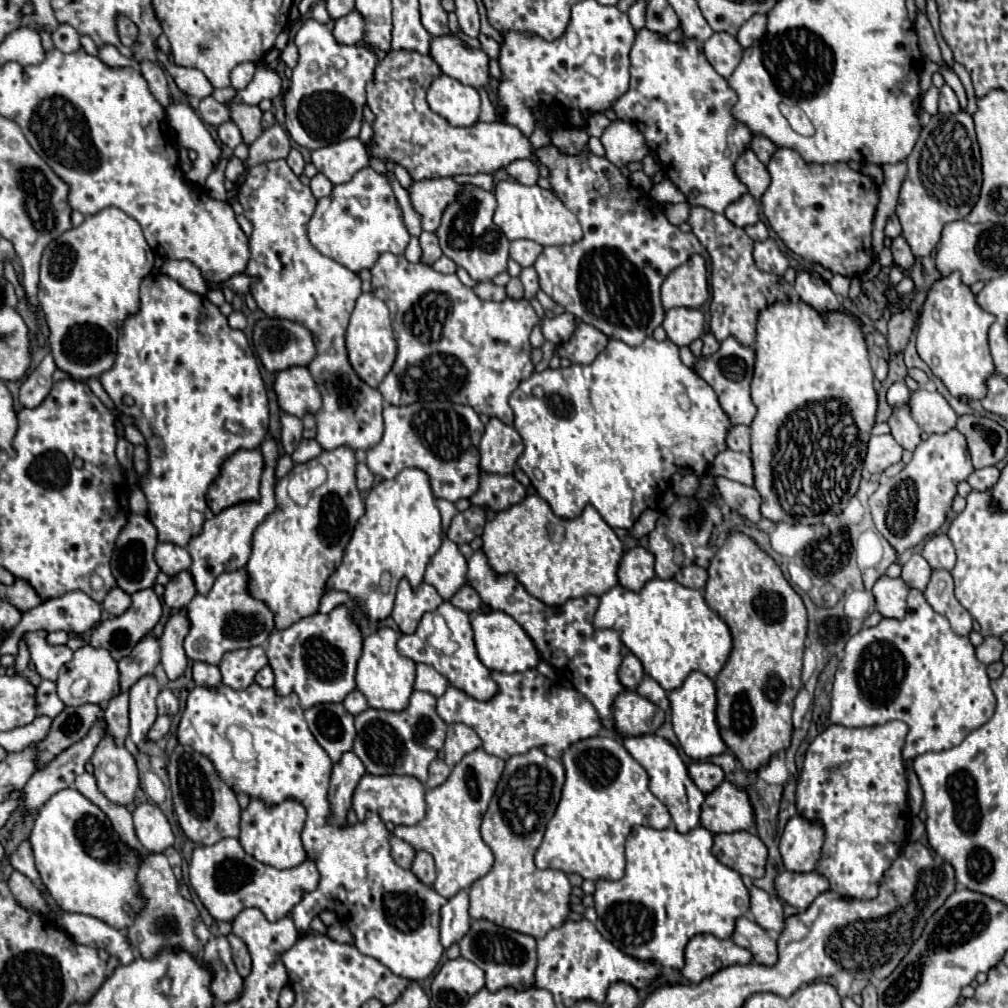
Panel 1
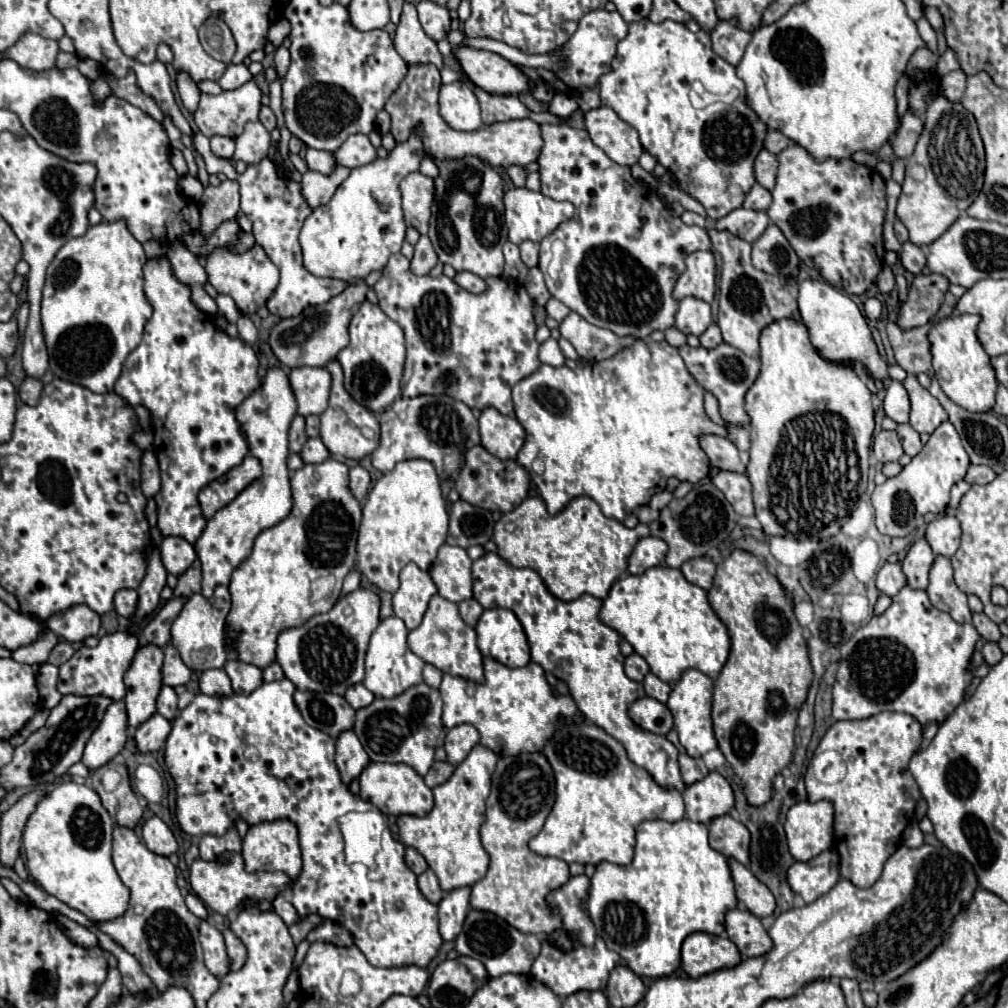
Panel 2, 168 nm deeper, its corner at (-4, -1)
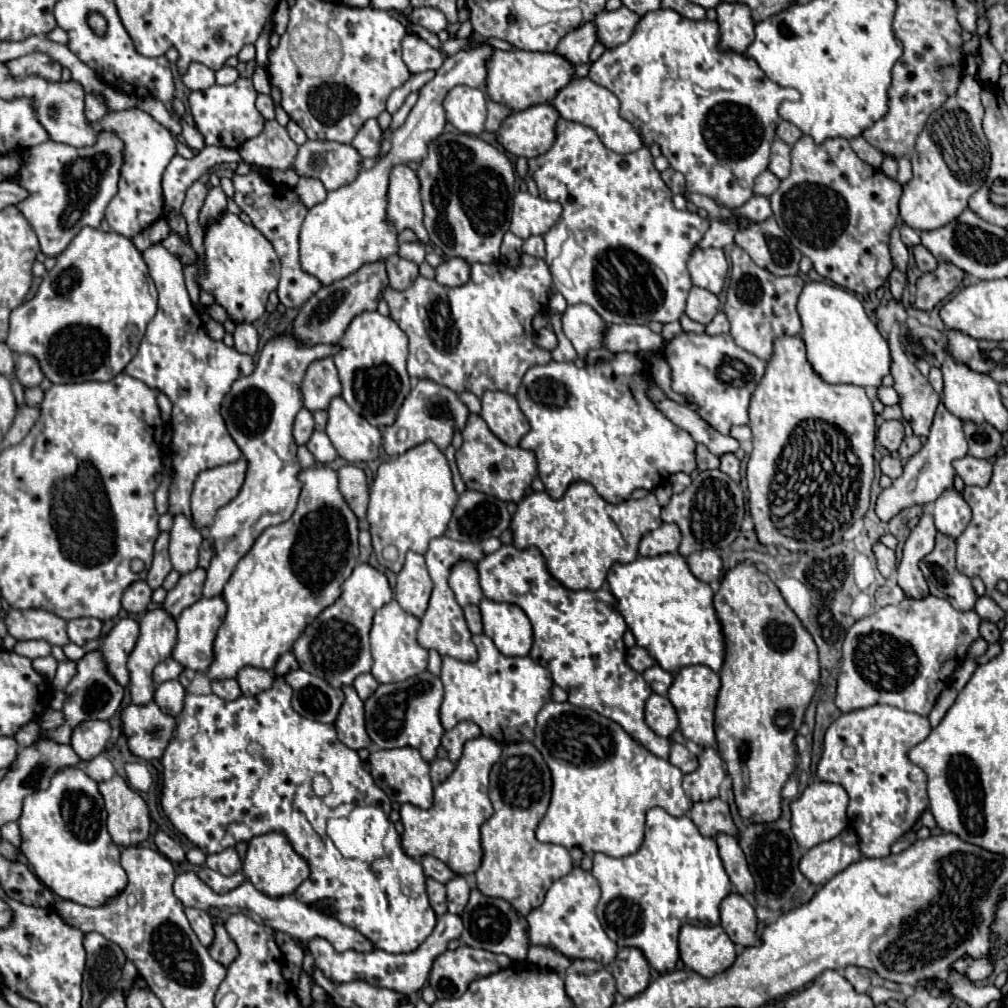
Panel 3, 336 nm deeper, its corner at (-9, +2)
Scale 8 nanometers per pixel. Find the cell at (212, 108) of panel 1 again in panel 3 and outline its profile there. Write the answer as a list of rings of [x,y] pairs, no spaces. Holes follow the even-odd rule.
[[[238,78],[234,84],[228,86],[210,86],[206,90],[198,90],[190,94],[190,110],[196,122],[196,128],[204,134],[206,146],[224,146],[224,148],[238,148],[246,140],[258,136],[264,128],[264,118],[256,110],[256,96],[252,80]]]

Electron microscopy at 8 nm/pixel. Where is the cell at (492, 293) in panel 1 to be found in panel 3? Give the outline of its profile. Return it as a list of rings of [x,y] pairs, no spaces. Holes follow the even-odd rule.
[[[462,258],[446,260],[436,268],[436,282],[442,286],[464,286],[470,280],[470,264]]]

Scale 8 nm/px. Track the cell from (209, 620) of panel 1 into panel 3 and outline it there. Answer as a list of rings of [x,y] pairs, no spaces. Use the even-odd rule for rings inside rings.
[[[222,596],[214,598],[200,598],[196,604],[188,606],[180,618],[176,620],[178,626],[178,642],[172,652],[172,658],[178,660],[184,668],[196,670],[196,672],[206,672],[214,660],[214,638],[216,632],[226,616],[226,602]]]

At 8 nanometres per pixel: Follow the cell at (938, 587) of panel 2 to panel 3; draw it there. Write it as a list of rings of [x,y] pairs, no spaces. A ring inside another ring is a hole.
[[[938,534],[934,552],[920,562],[920,568],[930,586],[930,594],[938,598],[942,596],[948,598],[948,602],[956,610],[972,610],[978,596],[970,584],[970,578],[956,570],[954,556],[956,556],[954,540],[944,534]]]

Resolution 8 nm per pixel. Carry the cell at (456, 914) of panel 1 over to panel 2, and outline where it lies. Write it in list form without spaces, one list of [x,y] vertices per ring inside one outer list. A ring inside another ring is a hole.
[[[459,887],[449,893],[439,903],[439,933],[443,941],[453,941],[461,929],[469,911],[471,887]]]

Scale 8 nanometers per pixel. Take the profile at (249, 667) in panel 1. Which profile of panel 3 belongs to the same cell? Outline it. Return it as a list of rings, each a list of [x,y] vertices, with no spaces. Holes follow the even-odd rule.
[[[246,666],[238,672],[236,680],[238,680],[240,690],[242,690],[244,696],[254,696],[254,694],[260,694],[262,690],[268,690],[272,686],[274,676],[268,670]]]

